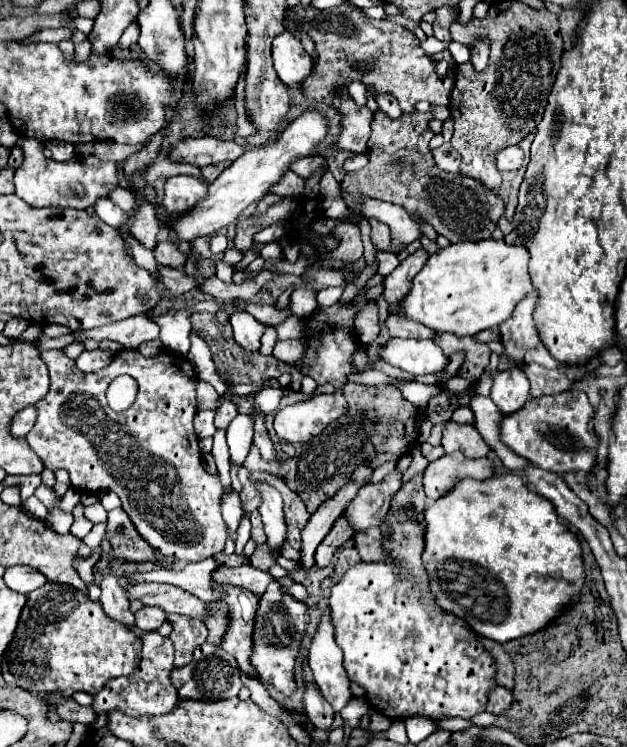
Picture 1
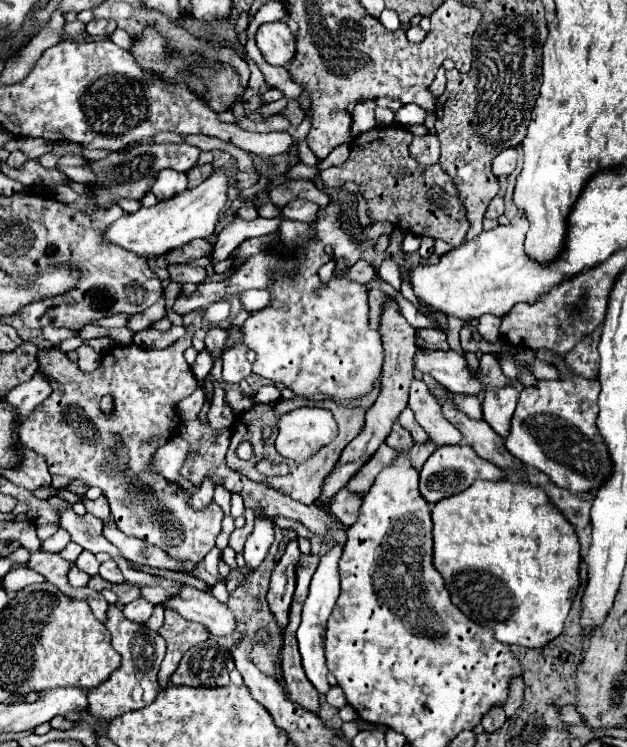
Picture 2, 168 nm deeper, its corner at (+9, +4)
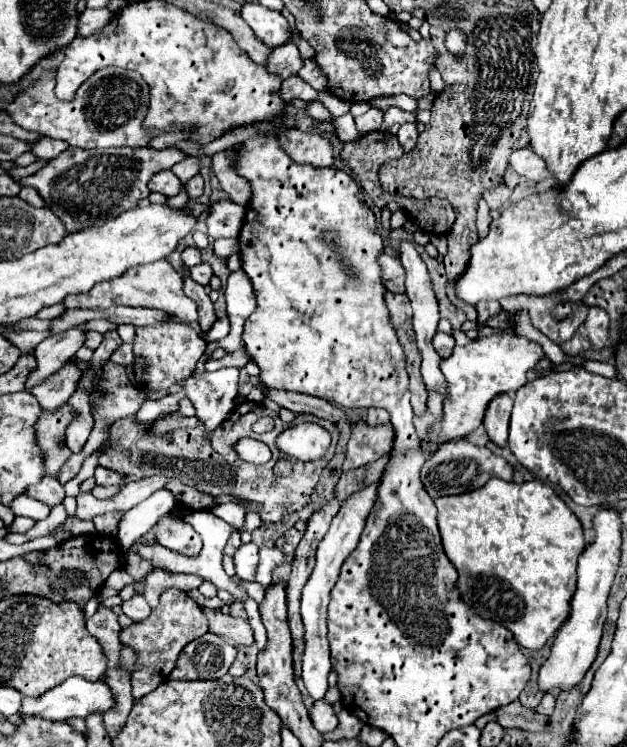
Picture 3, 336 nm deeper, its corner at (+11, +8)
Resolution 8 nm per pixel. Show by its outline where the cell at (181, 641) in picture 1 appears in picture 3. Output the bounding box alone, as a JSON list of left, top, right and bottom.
[120,588,208,700]

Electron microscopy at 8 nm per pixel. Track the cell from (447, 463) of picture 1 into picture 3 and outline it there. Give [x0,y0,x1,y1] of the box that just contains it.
[422,440,514,498]

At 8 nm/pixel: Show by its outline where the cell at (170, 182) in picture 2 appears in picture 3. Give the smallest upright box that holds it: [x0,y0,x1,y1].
[148,170,182,198]

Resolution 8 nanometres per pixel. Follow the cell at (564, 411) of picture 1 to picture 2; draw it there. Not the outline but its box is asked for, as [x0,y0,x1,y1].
[506,376,610,492]

